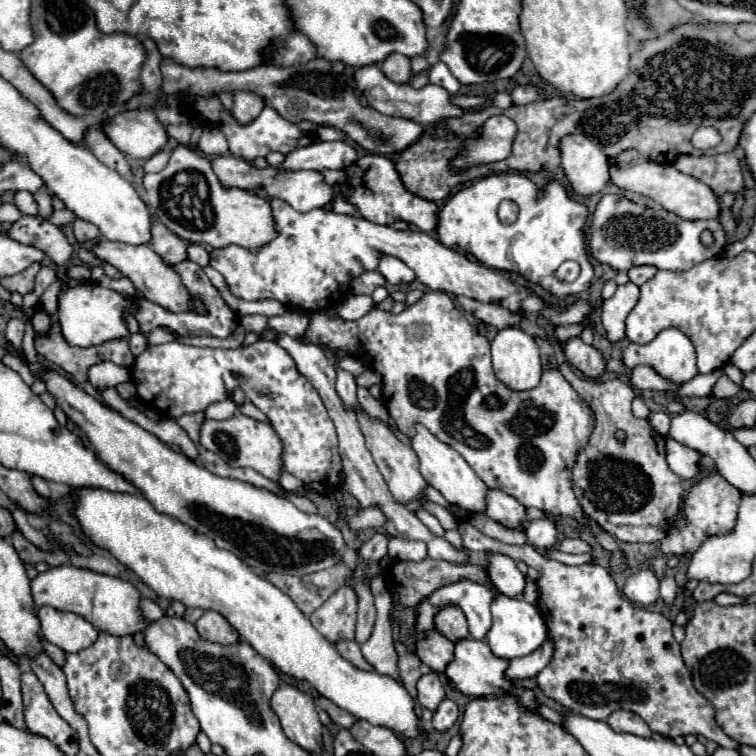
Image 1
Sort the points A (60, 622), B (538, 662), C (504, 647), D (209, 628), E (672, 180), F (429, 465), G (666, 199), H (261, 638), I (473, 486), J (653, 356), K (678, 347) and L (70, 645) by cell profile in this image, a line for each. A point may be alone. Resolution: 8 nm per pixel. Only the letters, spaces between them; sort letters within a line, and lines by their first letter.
A L
B
C
D
E G
F I
H
J K

